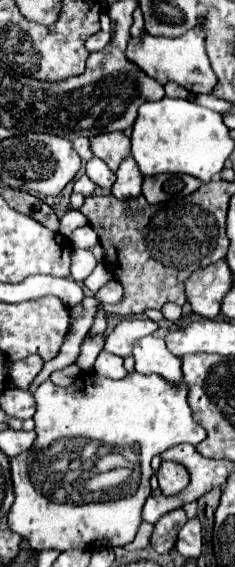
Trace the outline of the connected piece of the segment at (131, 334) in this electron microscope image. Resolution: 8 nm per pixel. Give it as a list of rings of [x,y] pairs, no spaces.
[[[150,319],[122,320],[114,332],[106,338],[108,344],[104,346],[108,352],[120,357],[130,356],[134,348],[134,342],[138,342],[140,336],[147,336],[158,330],[158,324]]]

